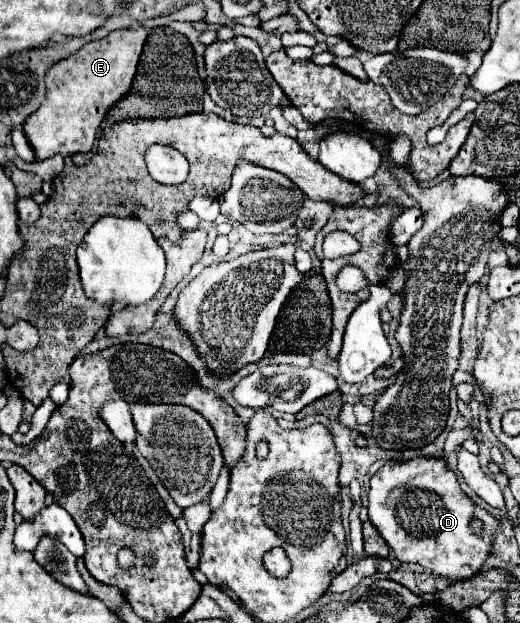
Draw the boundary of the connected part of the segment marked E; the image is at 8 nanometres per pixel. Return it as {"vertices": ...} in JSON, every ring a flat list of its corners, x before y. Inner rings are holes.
{"vertices":[[143,26,115,30,103,40,85,44,81,50,59,60,47,70,47,96,23,124,27,142,35,152,35,162,55,154,69,156,77,152,89,152,93,148,95,132,101,126,107,110,119,102,119,98,123,98,133,84,147,34,147,28]]}

